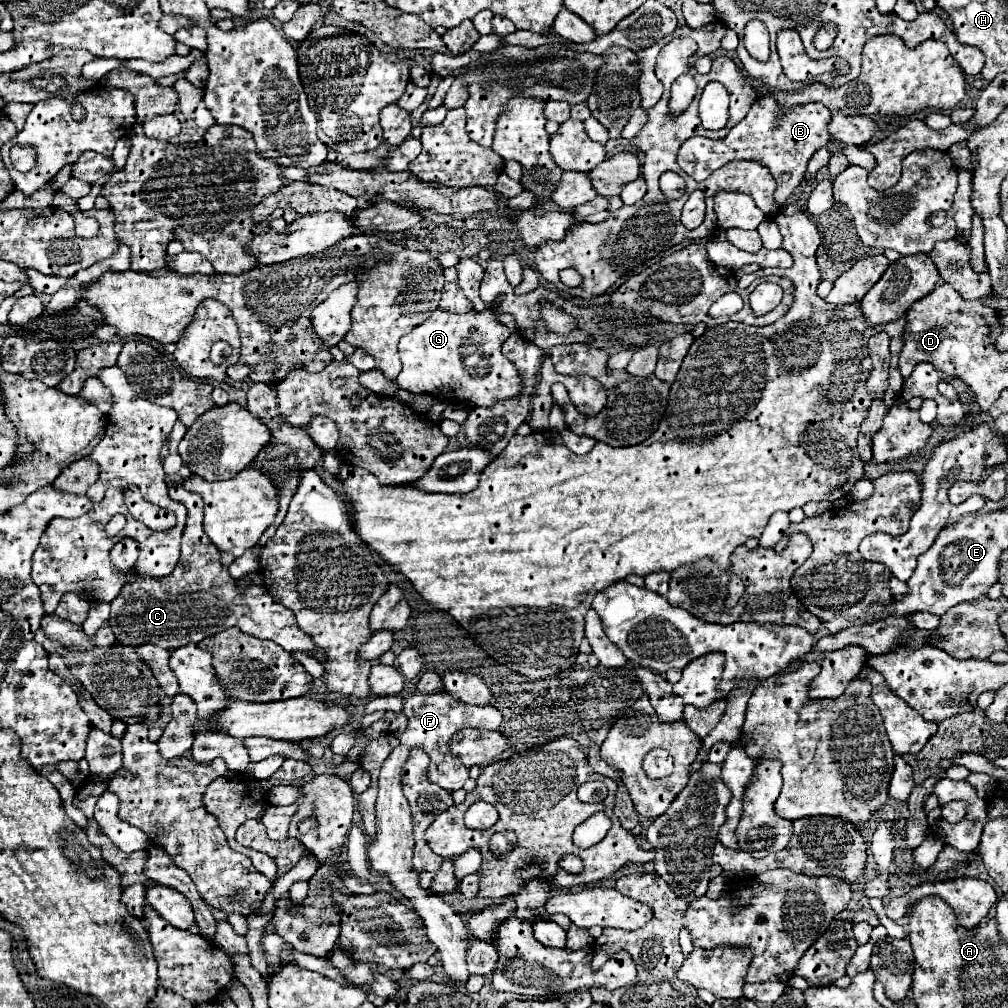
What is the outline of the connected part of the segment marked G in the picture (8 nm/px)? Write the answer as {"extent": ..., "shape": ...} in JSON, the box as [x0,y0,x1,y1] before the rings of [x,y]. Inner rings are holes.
{"extent":[396,308,524,408],"shape":[[[438,308],[428,320],[400,338],[398,352],[402,358],[402,372],[396,384],[414,394],[432,394],[444,404],[460,404],[464,408],[492,408],[508,398],[518,398],[524,388],[522,378],[516,366],[500,350],[508,336],[508,326],[498,322],[492,308],[466,314],[452,314]],[[464,342],[476,342],[476,346],[480,346],[480,354],[488,358],[488,374],[468,374],[468,370],[464,370],[464,362],[460,362],[460,346],[464,346]]]}

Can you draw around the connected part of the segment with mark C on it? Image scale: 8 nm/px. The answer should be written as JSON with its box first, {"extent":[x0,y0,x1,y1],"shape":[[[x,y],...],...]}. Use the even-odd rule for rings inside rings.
{"extent":[108,488,312,654],"shape":[[[170,488],[170,494],[188,510],[180,560],[168,576],[128,578],[130,582],[124,584],[120,596],[112,600],[108,620],[116,634],[116,642],[128,646],[154,644],[174,650],[190,642],[198,644],[206,636],[236,626],[250,636],[274,640],[286,652],[300,650],[312,654],[312,640],[298,628],[292,610],[274,602],[264,586],[248,584],[246,588],[238,588],[238,582],[228,574],[228,568],[220,564],[220,552],[202,530],[202,498],[184,488]]]}

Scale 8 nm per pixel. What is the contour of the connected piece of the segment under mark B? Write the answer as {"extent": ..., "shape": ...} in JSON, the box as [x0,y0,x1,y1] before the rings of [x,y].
{"extent":[678,94,830,206],"shape":[[[766,94],[766,96],[760,96],[752,104],[750,112],[746,114],[746,118],[742,122],[738,122],[736,126],[730,128],[726,138],[712,140],[712,138],[704,138],[704,136],[694,136],[694,138],[686,140],[680,146],[678,164],[688,176],[692,176],[694,180],[700,182],[730,160],[744,160],[744,158],[758,160],[770,168],[770,172],[776,180],[774,204],[782,206],[790,198],[794,188],[802,182],[802,178],[804,178],[802,174],[806,172],[806,164],[808,164],[810,156],[818,148],[822,148],[824,142],[830,138],[830,134],[826,130],[828,118],[830,118],[830,110],[816,102],[798,104],[798,106],[788,108],[786,112],[780,112],[776,98],[772,94]]]}

